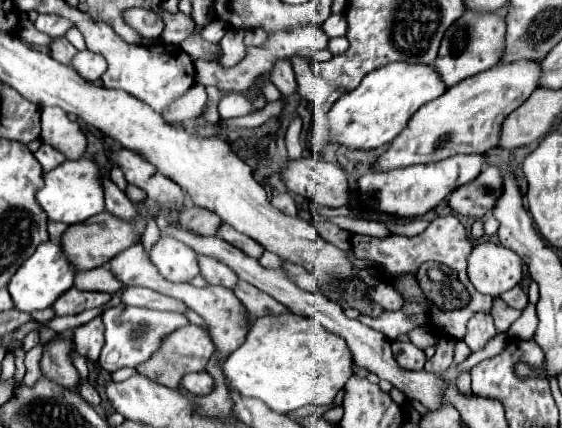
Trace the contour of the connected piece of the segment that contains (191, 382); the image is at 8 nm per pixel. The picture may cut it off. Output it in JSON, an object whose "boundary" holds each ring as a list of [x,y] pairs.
{"boundary":[[[195,372],[183,378],[183,386],[195,396],[207,396],[215,388],[215,380],[209,372]]]}

